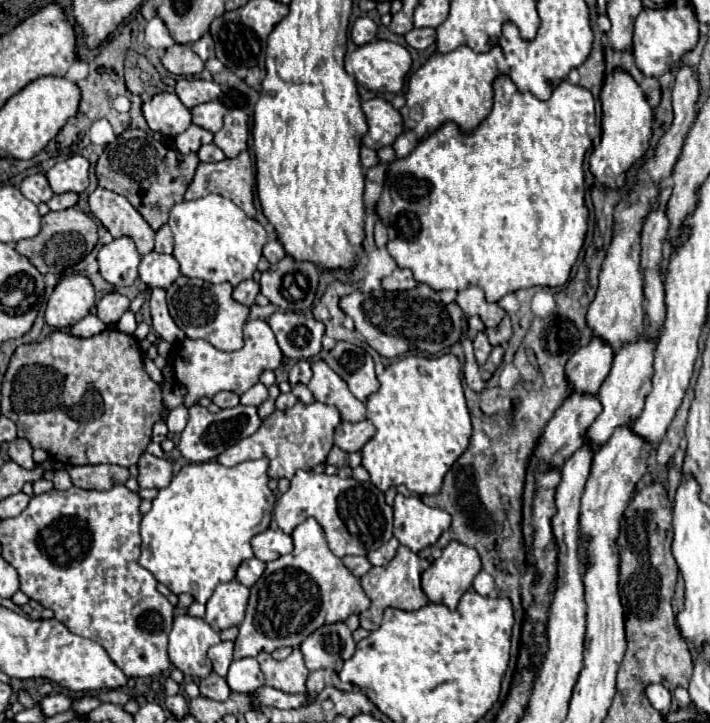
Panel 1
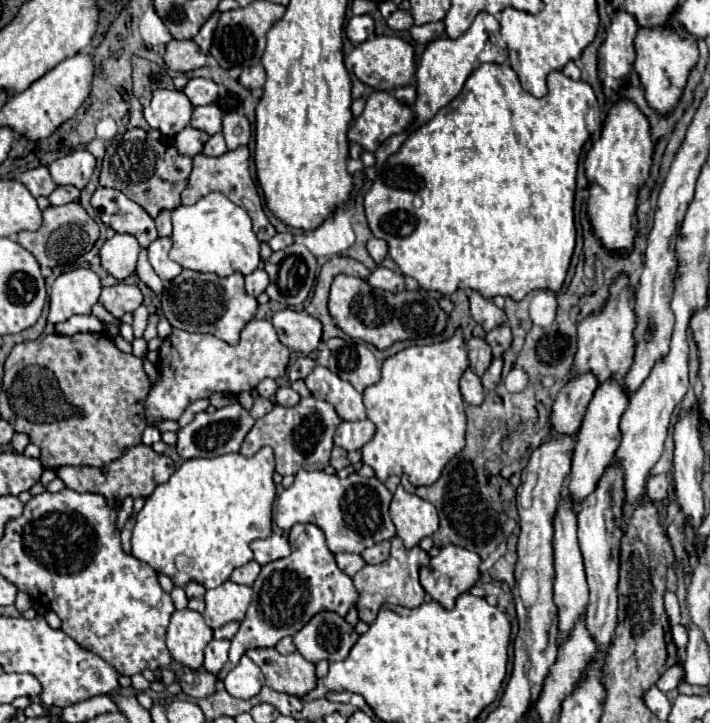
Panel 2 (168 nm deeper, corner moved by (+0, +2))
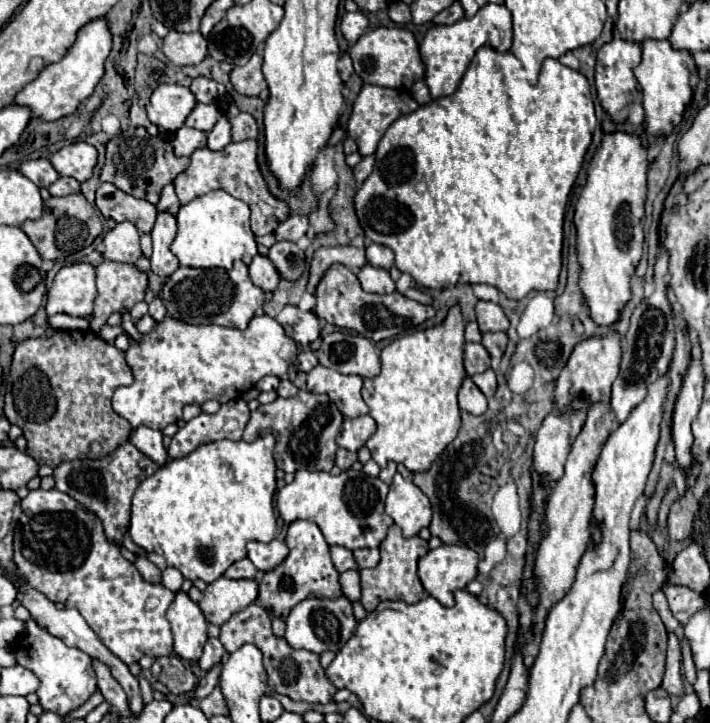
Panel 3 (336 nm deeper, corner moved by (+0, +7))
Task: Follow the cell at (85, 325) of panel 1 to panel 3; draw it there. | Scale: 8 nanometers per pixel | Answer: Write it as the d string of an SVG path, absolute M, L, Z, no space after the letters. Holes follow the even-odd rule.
M57 313L57 315L51 315L49 317L49 325L55 329L55 331L87 331L89 329L89 321L81 319L81 317L71 317L71 315L65 315L65 313Z

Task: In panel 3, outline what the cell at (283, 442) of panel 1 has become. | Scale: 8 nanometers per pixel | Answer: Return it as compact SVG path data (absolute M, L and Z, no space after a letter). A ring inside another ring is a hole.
M299 391L295 397L287 397L287 399L277 397L273 403L259 405L255 411L251 411L249 423L247 423L245 433L243 433L243 441L255 441L263 433L273 433L275 441L277 441L277 445L275 445L275 463L285 473L295 473L295 471L301 471L301 469L331 471L331 467L335 465L335 451L337 451L335 437L339 433L341 421L343 421L343 415L329 401L327 395L317 395L317 393L311 393L311 391Z

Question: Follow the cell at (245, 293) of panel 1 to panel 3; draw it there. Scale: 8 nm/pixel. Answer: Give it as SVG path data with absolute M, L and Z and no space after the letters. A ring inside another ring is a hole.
M255 255L253 257L253 261L249 265L249 277L263 291L273 291L281 281L279 271L271 263L271 259L265 257L265 255Z

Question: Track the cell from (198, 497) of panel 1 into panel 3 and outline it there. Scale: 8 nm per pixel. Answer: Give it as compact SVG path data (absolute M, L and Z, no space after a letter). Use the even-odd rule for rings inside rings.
M271 433L255 439L253 443L247 441L211 441L211 443L203 443L199 445L199 449L191 451L187 457L183 459L175 459L165 463L161 469L157 469L151 477L147 477L139 489L133 495L133 511L131 511L131 525L129 525L129 535L131 539L143 547L145 551L153 551L157 555L163 555L169 567L175 567L183 573L185 579L203 579L207 583L213 583L215 579L219 579L229 565L233 565L235 561L245 557L245 545L249 541L261 541L261 543L269 543L277 537L277 518L273 513L273 495L275 495L275 461L273 461L273 447L275 447L275 439Z

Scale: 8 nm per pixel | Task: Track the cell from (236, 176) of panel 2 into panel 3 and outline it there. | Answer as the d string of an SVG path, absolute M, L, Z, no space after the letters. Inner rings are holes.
M247 139L241 143L229 143L221 151L211 151L207 147L197 149L191 155L191 165L173 181L181 205L187 205L195 197L201 197L209 191L223 189L229 195L233 195L235 199L241 199L249 205L251 229L255 235L273 233L279 227L279 223L283 223L289 217L289 205L287 205L287 201L281 201L269 193L267 181L263 179L259 165L257 165L257 151L259 151L259 145L255 139Z

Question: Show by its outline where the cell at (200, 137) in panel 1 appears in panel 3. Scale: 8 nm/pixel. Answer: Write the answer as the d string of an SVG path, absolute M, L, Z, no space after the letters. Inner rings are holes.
M181 127L173 139L173 153L177 157L185 157L205 145L207 145L207 133L191 129L191 127Z

